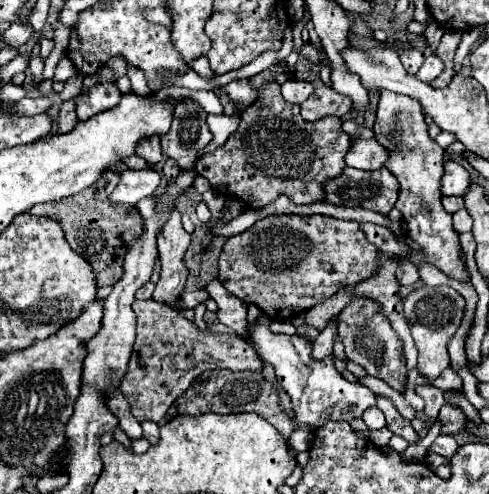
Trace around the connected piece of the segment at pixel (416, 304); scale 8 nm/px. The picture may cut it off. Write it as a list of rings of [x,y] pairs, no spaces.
[[[422,287],[412,291],[404,299],[404,315],[408,319],[412,339],[418,349],[418,369],[424,377],[436,379],[446,367],[450,367],[450,357],[446,351],[446,343],[458,329],[464,315],[464,297],[452,287]]]

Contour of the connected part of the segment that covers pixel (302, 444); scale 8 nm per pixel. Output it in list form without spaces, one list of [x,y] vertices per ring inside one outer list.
[[[295,429],[292,435],[287,439],[289,448],[296,452],[304,452],[310,449],[311,434],[310,432]]]

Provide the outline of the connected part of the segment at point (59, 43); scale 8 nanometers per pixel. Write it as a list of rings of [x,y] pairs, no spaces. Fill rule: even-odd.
[[[56,23],[56,25],[54,25],[54,43],[56,43],[56,45],[54,45],[52,53],[50,53],[48,59],[46,59],[44,73],[42,73],[42,79],[44,79],[44,81],[54,77],[54,69],[56,69],[58,61],[60,61],[62,57],[66,57],[64,53],[68,51],[68,39],[70,39],[70,27],[66,27],[66,25],[62,25],[62,23]]]

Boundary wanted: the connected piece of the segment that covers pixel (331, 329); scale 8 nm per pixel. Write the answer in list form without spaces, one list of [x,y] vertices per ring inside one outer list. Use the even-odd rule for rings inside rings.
[[[338,321],[328,323],[328,327],[314,339],[314,343],[312,343],[312,359],[314,359],[314,361],[322,361],[324,357],[332,355],[332,345],[334,345],[336,327],[338,327]]]

